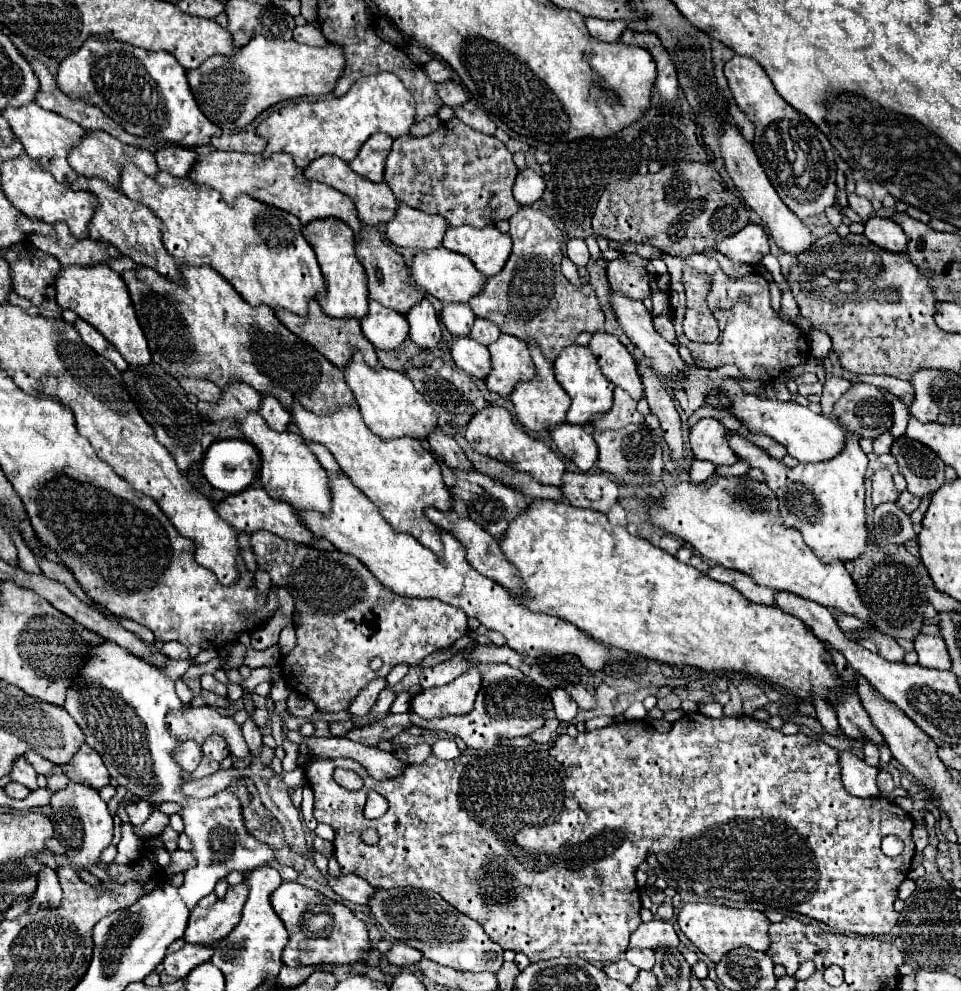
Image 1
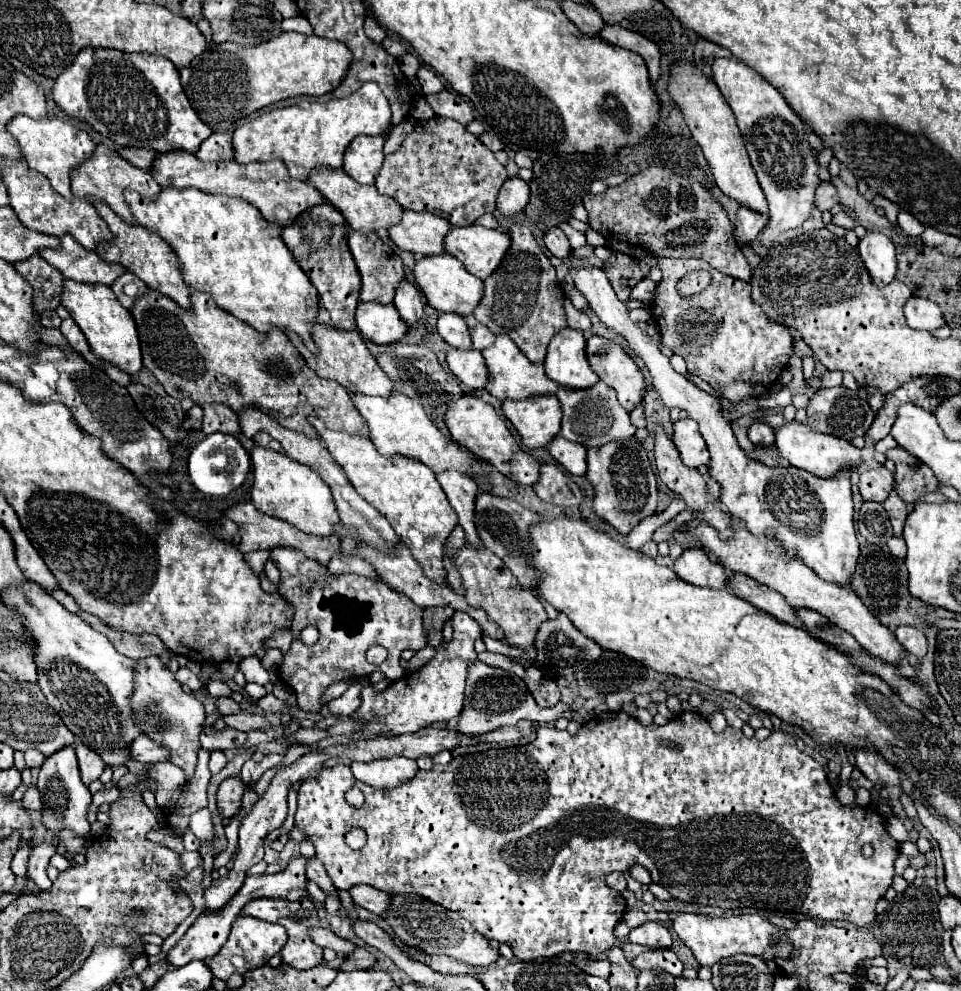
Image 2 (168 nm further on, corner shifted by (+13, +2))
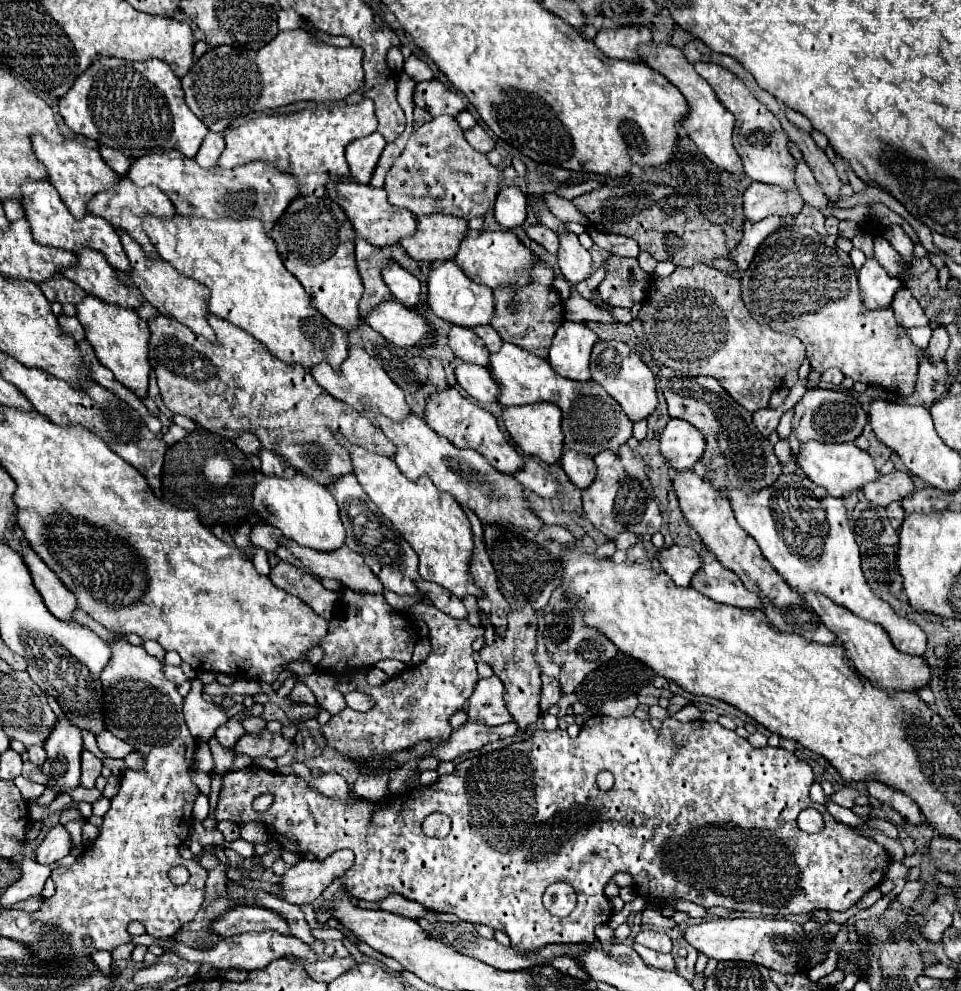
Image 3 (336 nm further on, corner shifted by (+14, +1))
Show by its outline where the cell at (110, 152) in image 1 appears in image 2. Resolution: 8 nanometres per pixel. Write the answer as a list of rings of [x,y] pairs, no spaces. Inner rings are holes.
[[[99,144],[95,154],[83,162],[79,168],[75,168],[71,172],[71,190],[77,198],[95,198],[103,204],[107,204],[121,220],[125,220],[127,224],[135,224],[135,218],[125,202],[125,192],[131,190],[131,192],[139,192],[143,194],[145,198],[155,198],[155,194],[159,194],[161,186],[151,178],[151,174],[147,170],[141,170],[141,168],[135,168],[131,166],[127,160],[123,160],[115,150],[109,150],[107,146]]]

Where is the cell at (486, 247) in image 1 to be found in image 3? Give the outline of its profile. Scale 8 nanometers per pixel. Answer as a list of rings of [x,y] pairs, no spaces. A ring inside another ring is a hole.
[[[482,231],[480,235],[466,235],[454,257],[458,267],[476,283],[498,287],[502,283],[526,283],[526,263],[534,259],[532,251],[520,243],[512,231]]]

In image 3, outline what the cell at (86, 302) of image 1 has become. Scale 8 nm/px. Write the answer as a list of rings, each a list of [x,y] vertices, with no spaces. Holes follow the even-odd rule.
[[[84,295],[84,299],[76,305],[76,319],[82,323],[86,339],[90,341],[98,361],[104,367],[108,367],[124,387],[134,391],[140,399],[146,397],[148,375],[150,375],[150,363],[148,363],[150,335],[146,321],[140,319],[132,309],[100,301],[94,295]]]

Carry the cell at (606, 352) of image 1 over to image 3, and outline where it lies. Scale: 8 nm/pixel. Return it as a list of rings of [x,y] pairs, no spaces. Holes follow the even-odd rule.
[[[598,341],[592,349],[590,357],[590,371],[592,379],[600,383],[608,395],[612,395],[630,417],[630,421],[646,419],[656,409],[656,383],[652,371],[646,363],[622,341]]]

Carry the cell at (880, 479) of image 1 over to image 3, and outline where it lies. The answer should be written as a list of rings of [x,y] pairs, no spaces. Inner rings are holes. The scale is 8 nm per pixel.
[[[892,471],[888,475],[880,475],[876,481],[868,483],[862,491],[870,503],[886,507],[892,501],[898,501],[898,499],[910,495],[914,491],[914,483],[908,473]]]

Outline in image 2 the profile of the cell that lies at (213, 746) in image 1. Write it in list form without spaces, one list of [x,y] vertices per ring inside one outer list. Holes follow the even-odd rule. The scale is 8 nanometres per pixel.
[[[205,728],[201,732],[201,746],[209,752],[213,750],[229,750],[229,748],[239,748],[245,744],[247,734],[233,730],[233,728],[225,728],[225,730],[211,730]]]

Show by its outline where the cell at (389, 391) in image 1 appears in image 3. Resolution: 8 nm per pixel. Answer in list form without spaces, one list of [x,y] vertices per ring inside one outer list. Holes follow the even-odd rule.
[[[380,413],[380,415],[376,415],[374,425],[396,445],[396,453],[394,453],[392,459],[394,459],[396,467],[398,467],[408,479],[416,481],[420,475],[428,475],[428,477],[434,481],[434,485],[438,485],[440,491],[450,493],[450,495],[456,499],[456,503],[468,505],[468,507],[478,515],[478,519],[480,519],[482,523],[500,523],[500,521],[502,521],[502,523],[516,523],[518,527],[530,527],[530,529],[538,529],[538,527],[544,525],[544,523],[530,511],[530,507],[528,507],[528,503],[526,503],[526,499],[524,499],[524,495],[522,495],[522,485],[520,485],[514,477],[508,477],[508,475],[500,473],[500,471],[496,471],[496,469],[494,469],[478,451],[474,451],[474,449],[456,449],[446,437],[440,437],[434,429],[430,429],[422,417],[410,413],[410,415],[408,415],[406,419],[402,419],[402,421],[392,421],[392,419],[388,419],[386,415]]]

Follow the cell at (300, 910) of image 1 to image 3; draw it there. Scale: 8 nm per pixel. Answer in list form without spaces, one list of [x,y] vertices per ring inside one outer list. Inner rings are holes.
[[[250,905],[250,907],[238,907],[238,911],[230,911],[226,919],[218,919],[218,935],[230,937],[238,935],[242,931],[278,931],[282,935],[290,935],[288,921],[278,915],[272,909],[260,907],[260,905]]]

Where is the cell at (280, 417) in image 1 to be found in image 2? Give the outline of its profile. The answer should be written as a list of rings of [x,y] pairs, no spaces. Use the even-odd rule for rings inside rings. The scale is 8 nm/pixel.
[[[257,432],[257,434],[253,436],[253,442],[255,442],[257,446],[263,446],[263,448],[271,448],[271,450],[279,450],[279,452],[283,452],[281,444],[279,444],[277,440],[273,440],[267,432]]]

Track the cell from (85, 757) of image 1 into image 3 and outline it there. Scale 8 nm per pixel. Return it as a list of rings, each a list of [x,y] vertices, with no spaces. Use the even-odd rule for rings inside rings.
[[[82,751],[82,777],[80,777],[80,785],[82,787],[94,787],[96,779],[100,777],[102,771],[102,761],[90,753],[90,751]]]

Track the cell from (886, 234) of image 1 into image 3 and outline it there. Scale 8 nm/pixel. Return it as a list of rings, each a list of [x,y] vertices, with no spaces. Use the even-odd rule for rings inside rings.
[[[876,257],[866,259],[866,263],[858,271],[858,281],[862,301],[868,309],[890,305],[894,293],[902,287],[902,281],[898,277],[888,275],[886,269],[876,261]]]

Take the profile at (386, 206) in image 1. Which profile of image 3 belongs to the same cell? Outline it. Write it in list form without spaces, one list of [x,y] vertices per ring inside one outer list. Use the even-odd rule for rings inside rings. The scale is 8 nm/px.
[[[352,179],[330,181],[326,185],[326,195],[344,209],[344,213],[348,215],[348,219],[350,219],[356,235],[362,237],[362,239],[366,239],[372,245],[388,247],[388,245],[394,245],[402,237],[412,235],[416,231],[416,217],[410,211],[406,211],[404,207],[396,207],[396,205],[388,203],[386,191],[380,189],[380,187],[362,185],[362,183],[352,181]]]

